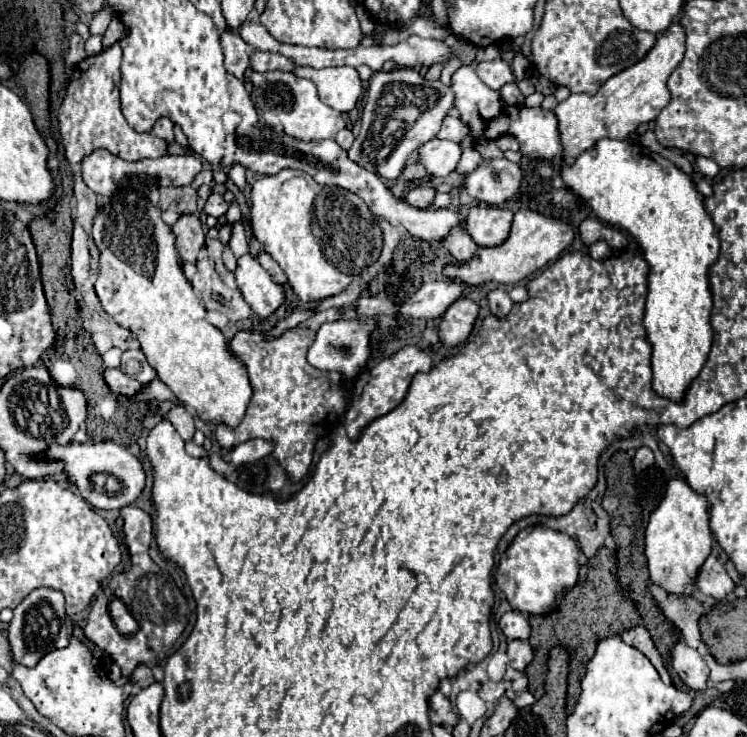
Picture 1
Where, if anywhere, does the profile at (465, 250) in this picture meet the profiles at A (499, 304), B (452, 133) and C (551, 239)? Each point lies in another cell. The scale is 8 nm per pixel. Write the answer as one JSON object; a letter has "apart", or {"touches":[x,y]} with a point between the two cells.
{"A":"apart","B":"apart","C":{"touches":[471,260]}}

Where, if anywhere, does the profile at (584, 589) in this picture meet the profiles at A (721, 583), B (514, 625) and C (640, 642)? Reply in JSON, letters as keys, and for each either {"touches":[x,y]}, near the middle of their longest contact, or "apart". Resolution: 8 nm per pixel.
{"A":"apart","B":{"touches":[529,627]},"C":{"touches":[630,628]}}

